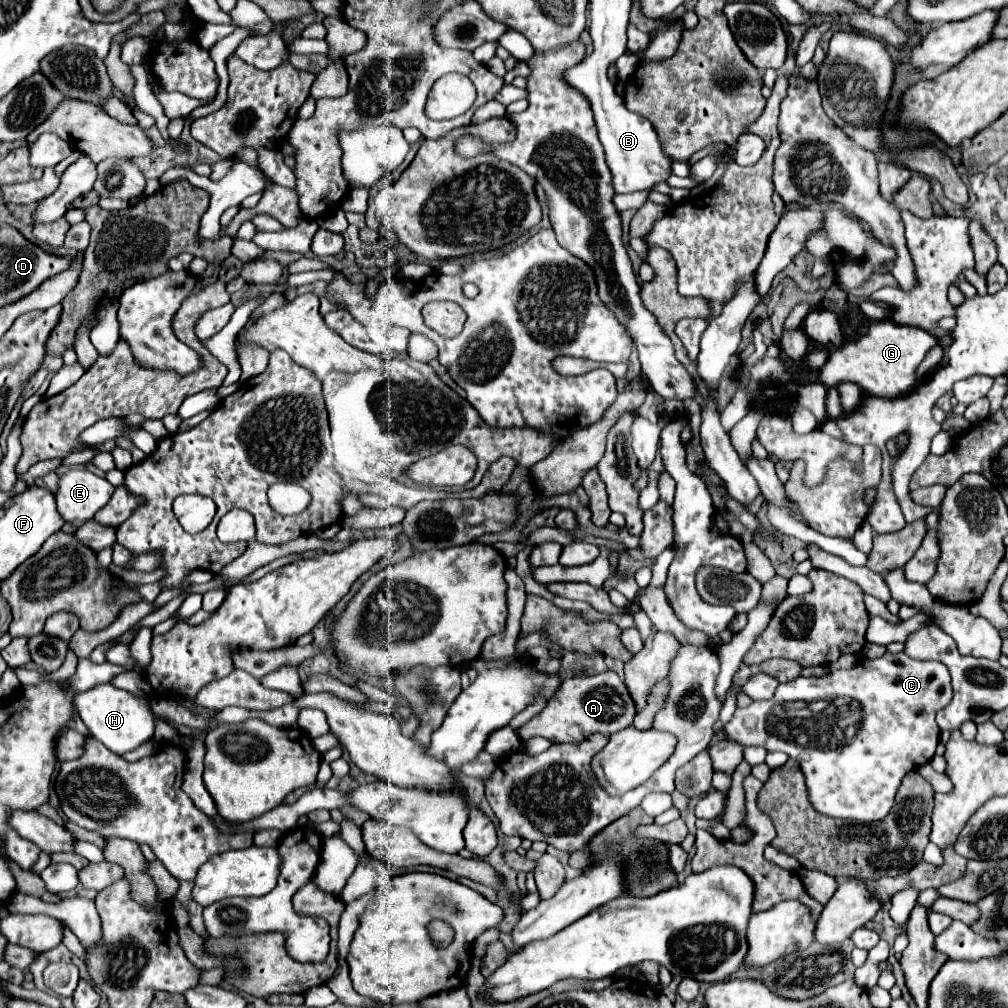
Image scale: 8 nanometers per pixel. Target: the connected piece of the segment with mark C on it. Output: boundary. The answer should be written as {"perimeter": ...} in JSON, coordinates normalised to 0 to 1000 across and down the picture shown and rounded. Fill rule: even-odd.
{"perimeter":[[[878,647],[868,655],[852,655],[844,665],[828,665],[816,673],[793,671],[781,679],[773,679],[765,694],[745,696],[745,700],[729,704],[725,716],[719,720],[719,726],[735,740],[769,738],[755,742],[761,746],[775,744],[789,752],[801,772],[805,798],[814,808],[850,815],[868,815],[876,813],[876,810],[884,806],[896,770],[926,752],[932,738],[932,720],[928,716],[928,708],[941,696],[943,671],[938,659],[908,655],[898,651],[898,647]]]}

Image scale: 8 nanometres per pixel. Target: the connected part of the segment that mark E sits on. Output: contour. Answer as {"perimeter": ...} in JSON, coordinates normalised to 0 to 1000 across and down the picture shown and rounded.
{"perimeter":[[[84,464],[68,466],[61,472],[55,488],[57,506],[63,516],[82,520],[92,516],[92,512],[108,498],[112,486],[114,484],[104,474],[98,474]]]}

